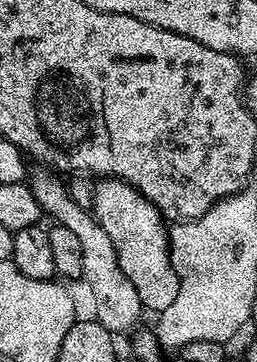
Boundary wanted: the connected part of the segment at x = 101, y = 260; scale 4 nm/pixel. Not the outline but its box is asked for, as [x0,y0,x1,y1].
[30,168,142,336]

